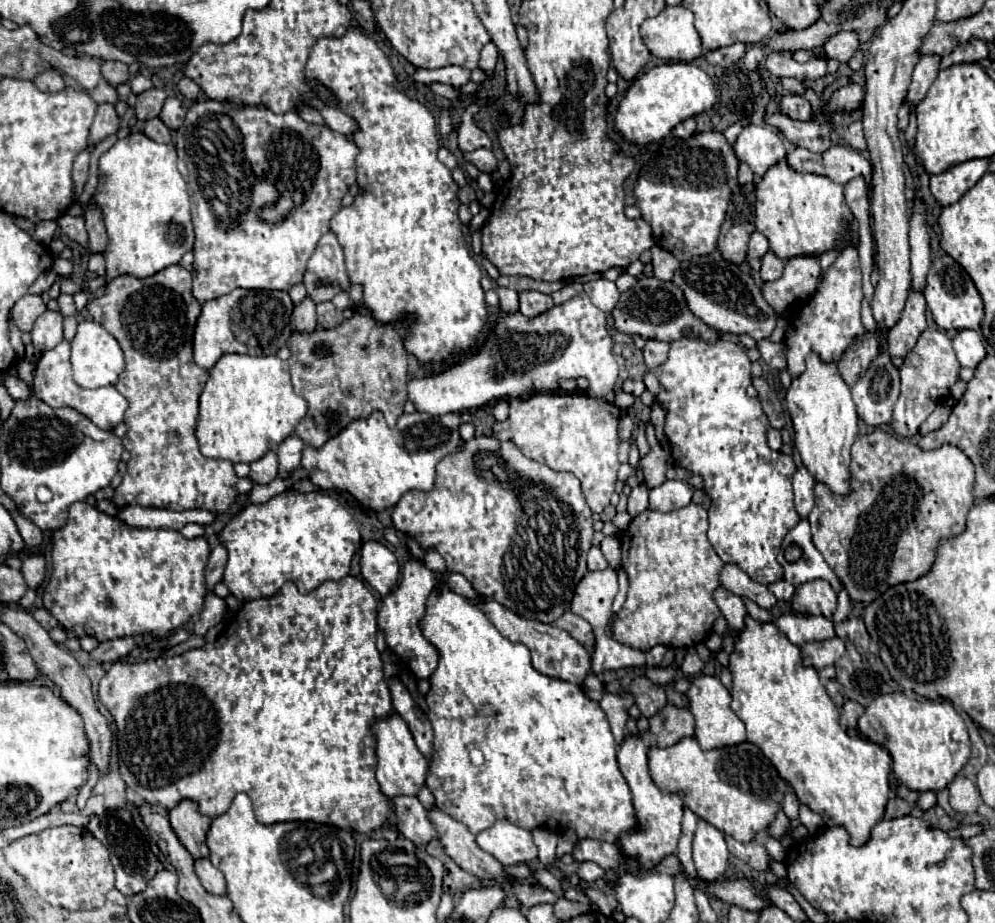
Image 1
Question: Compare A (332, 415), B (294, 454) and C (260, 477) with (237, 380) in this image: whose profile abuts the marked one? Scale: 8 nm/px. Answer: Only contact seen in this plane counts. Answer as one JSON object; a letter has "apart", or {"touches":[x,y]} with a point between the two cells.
{"A":{"touches":[296,394]},"B":{"touches":[283,440]},"C":{"touches":[262,455]}}

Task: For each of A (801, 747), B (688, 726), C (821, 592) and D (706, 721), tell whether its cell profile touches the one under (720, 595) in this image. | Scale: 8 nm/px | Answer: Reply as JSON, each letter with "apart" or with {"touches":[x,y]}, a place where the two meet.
{"A":{"touches":[744,623]},"B":"apart","C":"apart","D":"apart"}

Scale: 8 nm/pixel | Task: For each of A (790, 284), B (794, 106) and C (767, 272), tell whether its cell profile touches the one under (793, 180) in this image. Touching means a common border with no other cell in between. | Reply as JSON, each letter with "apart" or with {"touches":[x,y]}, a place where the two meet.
{"A":{"touches":[801,255]},"B":"apart","C":{"touches":[776,255]}}

